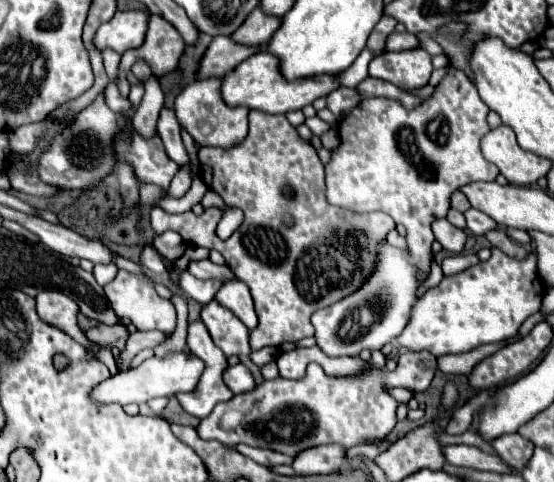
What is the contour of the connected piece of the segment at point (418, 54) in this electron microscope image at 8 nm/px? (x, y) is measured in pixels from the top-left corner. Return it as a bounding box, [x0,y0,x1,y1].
[370,48,432,90]

